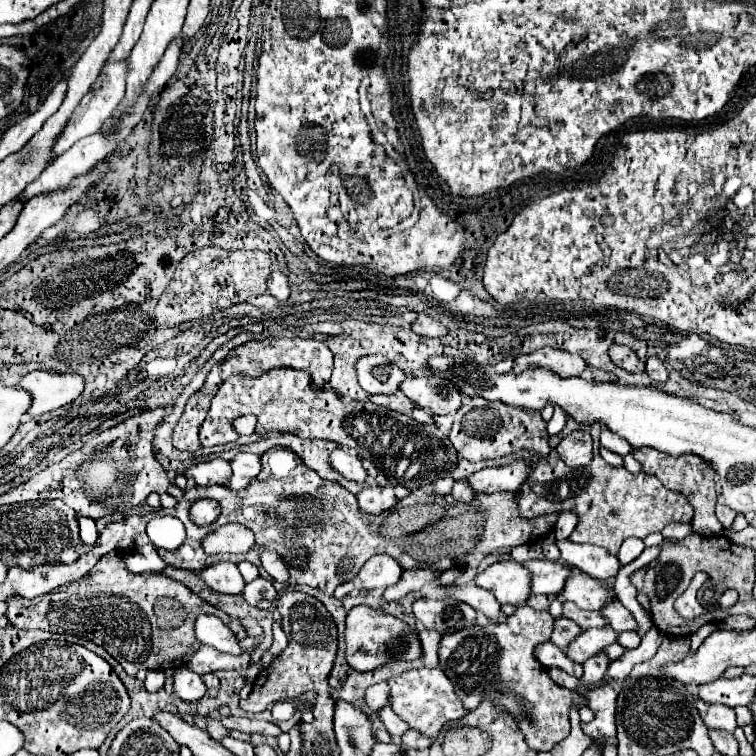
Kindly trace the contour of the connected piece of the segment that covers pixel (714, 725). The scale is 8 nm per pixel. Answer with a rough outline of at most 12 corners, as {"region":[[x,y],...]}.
{"region":[[697,699],[703,723],[711,729],[733,731],[735,711]]}

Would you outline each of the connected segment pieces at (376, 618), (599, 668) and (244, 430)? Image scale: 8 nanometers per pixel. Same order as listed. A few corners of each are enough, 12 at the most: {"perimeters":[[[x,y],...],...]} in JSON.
{"perimeters":[[[365,605],[347,613],[347,663],[371,671],[423,655],[417,631]],[[609,657],[587,659],[581,677],[575,693],[587,689],[591,683],[603,679]],[[253,414],[238,418],[233,426],[240,436],[255,432],[257,419]]]}

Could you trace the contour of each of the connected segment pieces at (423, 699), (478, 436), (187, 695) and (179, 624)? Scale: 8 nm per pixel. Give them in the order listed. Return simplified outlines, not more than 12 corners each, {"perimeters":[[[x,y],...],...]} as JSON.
{"perimeters":[[[439,667],[389,679],[391,707],[431,739],[469,713]],[[465,399],[449,441],[467,461],[549,455],[541,413]],[[181,669],[175,673],[175,693],[183,701],[205,697],[201,675]],[[109,553],[75,583],[11,599],[7,621],[103,647],[127,675],[201,647],[241,621]]]}

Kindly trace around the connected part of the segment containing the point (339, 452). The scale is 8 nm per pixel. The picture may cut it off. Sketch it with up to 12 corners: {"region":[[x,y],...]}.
{"region":[[337,447],[331,467],[345,479],[363,483],[367,473],[357,455]]}

